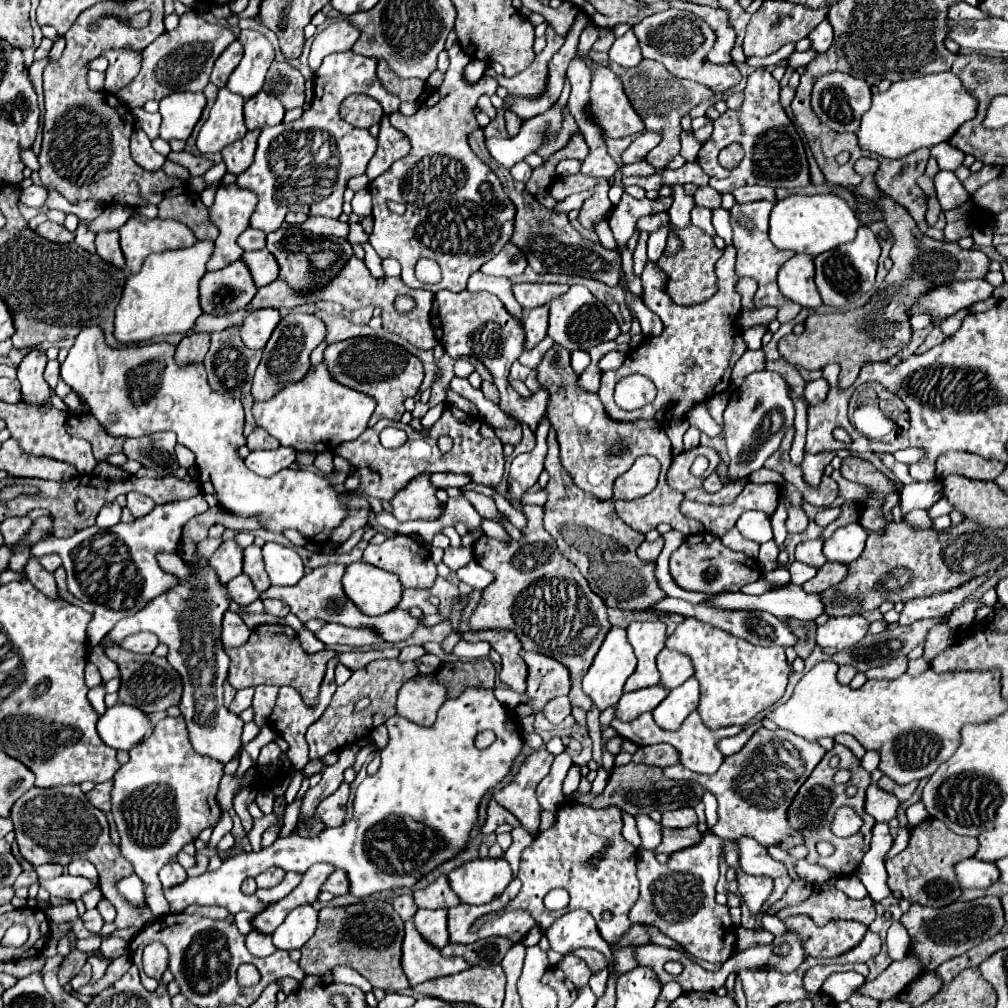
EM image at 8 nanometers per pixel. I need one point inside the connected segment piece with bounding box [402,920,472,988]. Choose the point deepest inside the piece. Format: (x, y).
(421, 962)

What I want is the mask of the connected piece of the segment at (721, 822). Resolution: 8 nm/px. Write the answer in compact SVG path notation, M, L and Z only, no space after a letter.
M758 728L740 752L724 758L724 764L718 768L716 774L696 774L678 764L664 768L664 776L668 776L670 780L696 780L718 798L718 822L711 829L716 836L722 836L726 840L752 836L762 846L782 844L782 848L788 850L796 844L802 844L804 840L800 832L788 826L786 810L798 788L806 782L806 778L812 774L824 754L826 750L820 744L792 736L792 732L784 732L782 728Z

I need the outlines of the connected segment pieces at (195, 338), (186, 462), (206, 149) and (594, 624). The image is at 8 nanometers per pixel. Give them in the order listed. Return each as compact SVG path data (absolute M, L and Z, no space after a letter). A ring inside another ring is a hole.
M192 334L182 338L182 342L176 346L176 362L180 366L202 362L210 346L210 334Z
M177 444L175 447L176 459L181 467L188 469L195 465L195 455L191 450L183 445Z
M220 88L216 104L212 106L210 116L200 128L196 140L196 146L202 154L222 152L224 146L242 140L242 136L248 132L248 128L244 126L242 106L244 106L242 96L232 94L228 88Z
M526 504L522 512L528 518L528 526L522 530L524 538L520 542L504 544L482 536L474 544L476 560L494 574L494 582L482 590L482 600L468 618L468 628L472 632L508 628L518 636L524 650L560 660L570 672L572 690L568 696L572 706L588 712L592 700L588 700L580 684L610 630L606 604L592 592L578 568L558 552L554 538L544 530L544 506Z

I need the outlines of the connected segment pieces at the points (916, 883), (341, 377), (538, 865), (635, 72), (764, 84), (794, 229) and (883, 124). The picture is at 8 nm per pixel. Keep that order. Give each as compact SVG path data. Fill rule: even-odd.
M924 820L922 824L914 826L910 832L908 846L896 854L894 858L886 860L888 870L888 888L894 892L902 892L902 898L910 902L918 902L922 906L946 906L958 900L962 888L956 882L954 876L954 864L972 858L978 850L978 840L972 836L956 836L948 826L944 826L940 820Z
M350 338L344 342L330 344L324 350L324 362L332 374L332 378L352 390L364 392L366 396L372 396L376 400L376 410L368 422L368 426L374 426L380 418L400 420L404 414L404 400L408 396L416 396L424 370L416 356L400 348L398 344L392 344L382 338Z
M564 804L558 814L552 828L538 832L534 842L522 852L520 860L520 874L518 874L522 888L518 896L504 908L508 910L526 910L534 918L534 922L546 932L556 918L562 916L562 910L550 912L542 904L542 898L554 890L564 888L570 894L570 904L566 910L588 910L598 926L600 936L604 940L610 940L612 946L620 942L620 938L630 930L632 922L628 920L628 912L632 904L638 900L638 878L636 878L636 848L624 840L622 836L622 816L618 808L582 808L574 804ZM610 844L608 854L602 858L602 862L586 870L584 860L588 860L594 852L600 852ZM604 910L610 910L614 918L610 922L604 922L600 914Z
M642 60L636 68L622 68L618 64L610 66L618 78L624 84L624 92L630 100L630 104L634 106L634 110L638 112L638 116L642 118L644 126L648 132L658 132L662 136L660 144L656 148L652 148L646 156L648 164L652 164L656 170L664 170L666 164L680 154L680 120L700 102L710 100L714 96L714 92L708 86L702 86L698 82L692 80L680 80L676 76L672 76L660 62L654 60Z
M754 70L746 80L742 108L726 110L714 122L712 138L700 148L700 168L710 176L708 184L718 192L734 192L734 188L746 184L760 184L772 188L802 188L812 184L804 144L788 114L780 106L780 82L772 76L770 70ZM732 142L740 142L746 150L746 156L738 168L726 170L718 164L718 152Z
M792 194L784 200L778 200L770 214L770 240L780 250L792 250L796 254L806 254L810 258L838 248L840 244L852 242L860 220L856 220L854 210L848 202L836 194L814 194L802 196Z
M950 72L928 74L920 78L894 82L886 92L872 96L872 106L864 112L856 132L862 150L876 152L884 158L902 158L918 148L950 140L960 124L976 116L976 100L964 90L960 78Z

